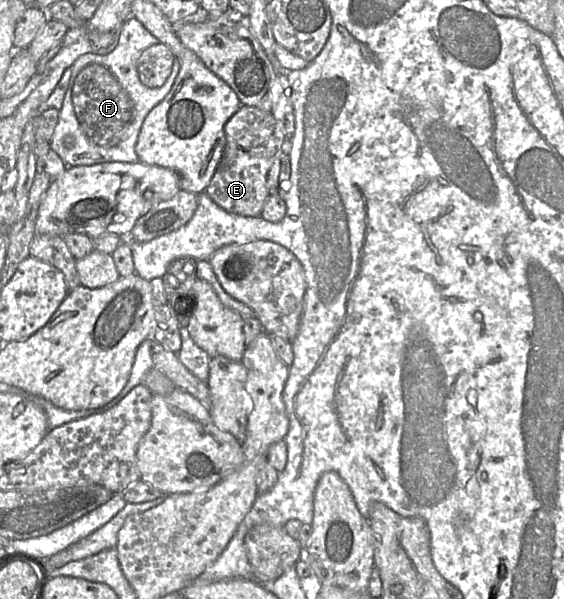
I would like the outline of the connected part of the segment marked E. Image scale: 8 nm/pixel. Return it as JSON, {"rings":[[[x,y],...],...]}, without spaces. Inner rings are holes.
{"rings":[[[241,105],[226,122],[226,145],[221,161],[205,193],[222,209],[243,216],[259,216],[269,196],[267,175],[275,159],[283,152],[286,139],[280,123],[271,112]]]}

